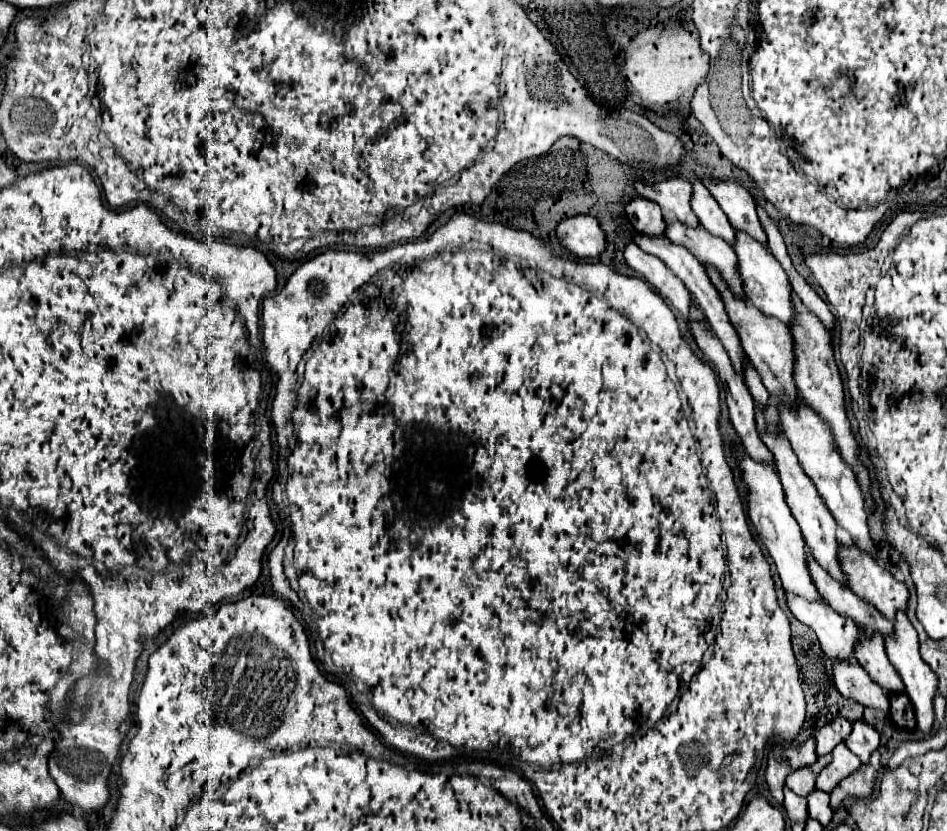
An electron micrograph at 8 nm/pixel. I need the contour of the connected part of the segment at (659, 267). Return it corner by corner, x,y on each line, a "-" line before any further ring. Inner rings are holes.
628,242
624,248
624,262
634,272
638,272
648,284
652,284
664,298
668,298
672,302
672,306
678,312
682,312
682,316
688,316
688,306
696,300
686,290
682,280
676,278
660,258
646,254
634,242

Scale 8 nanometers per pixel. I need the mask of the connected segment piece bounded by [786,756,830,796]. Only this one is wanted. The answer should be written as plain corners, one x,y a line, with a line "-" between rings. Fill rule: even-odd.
820,756
812,766
804,766
800,770
794,770
786,778
786,786
796,792
798,796
806,796
814,790
814,780
820,774
820,770
830,762
830,756

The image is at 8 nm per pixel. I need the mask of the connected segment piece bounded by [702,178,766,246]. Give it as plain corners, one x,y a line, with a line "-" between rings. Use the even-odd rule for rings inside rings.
704,178
702,184
716,198
720,208
728,214
728,220
736,230
750,234
754,240
758,240
766,246
766,234
756,216
754,198
740,184
736,184
734,180
728,180
728,178
720,178
716,182

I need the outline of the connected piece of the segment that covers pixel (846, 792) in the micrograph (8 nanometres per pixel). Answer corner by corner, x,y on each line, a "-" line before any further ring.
874,752
870,756
868,764
862,764
854,774
844,778
832,792
830,792
830,806
832,810
838,808
838,804
846,798
868,798
874,788
874,780
880,770
880,754

